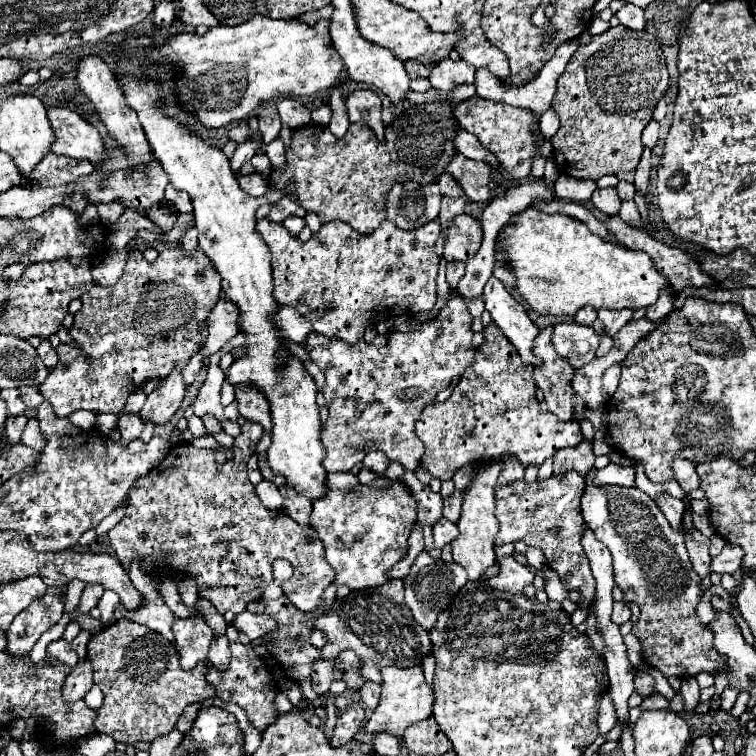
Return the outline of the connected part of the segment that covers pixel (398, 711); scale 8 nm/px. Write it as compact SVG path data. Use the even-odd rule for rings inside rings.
M387 666L381 670L383 674L383 692L381 692L381 700L379 706L375 708L373 716L369 718L369 722L365 724L365 732L375 734L375 732L387 732L393 736L403 736L405 728L425 720L431 716L433 712L433 700L435 700L435 692L433 688L425 682L423 676L423 668L411 666L411 668L397 668L397 666Z

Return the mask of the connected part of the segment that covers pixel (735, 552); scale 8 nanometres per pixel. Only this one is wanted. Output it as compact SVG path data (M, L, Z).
M725 544L723 552L713 558L711 570L717 574L733 574L735 570L741 568L743 562L743 550L735 544Z

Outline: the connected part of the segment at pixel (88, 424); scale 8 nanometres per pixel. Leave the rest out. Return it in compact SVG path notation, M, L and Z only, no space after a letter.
M77 410L68 416L70 422L85 431L90 431L95 425L96 415L88 410Z

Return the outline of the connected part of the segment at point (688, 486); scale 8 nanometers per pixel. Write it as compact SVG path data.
M673 458L673 474L685 492L699 488L699 476L695 472L693 462L689 462L685 458Z

